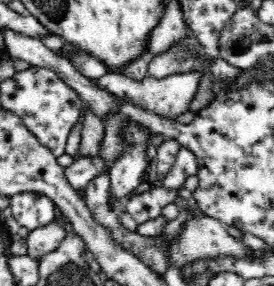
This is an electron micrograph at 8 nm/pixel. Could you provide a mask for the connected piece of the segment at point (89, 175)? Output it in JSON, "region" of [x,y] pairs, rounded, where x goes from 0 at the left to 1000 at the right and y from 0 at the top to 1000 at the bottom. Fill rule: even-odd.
{"region":[[[365,538],[343,549],[281,542],[270,549],[266,570],[234,587],[234,612],[241,612],[255,654],[270,657],[270,664],[292,664],[314,657],[336,622],[380,608],[391,591],[391,566]]]}

